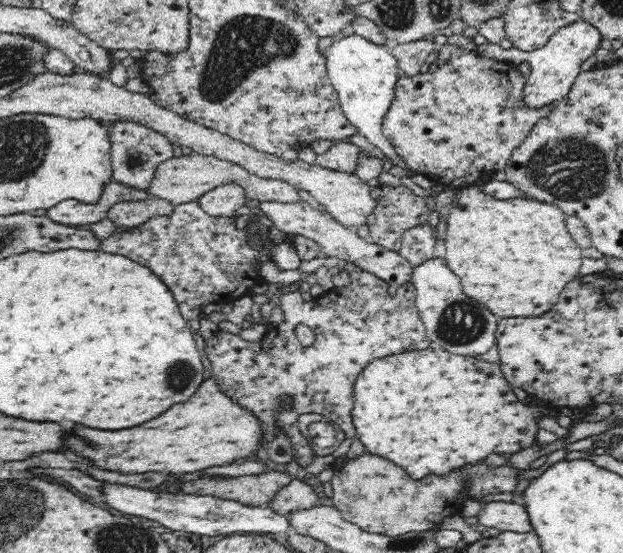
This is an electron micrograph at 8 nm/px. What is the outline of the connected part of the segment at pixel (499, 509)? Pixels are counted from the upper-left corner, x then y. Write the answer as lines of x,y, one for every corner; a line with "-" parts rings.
510,500
482,504
482,510
477,517
484,526
498,528
501,532
533,532
526,507

